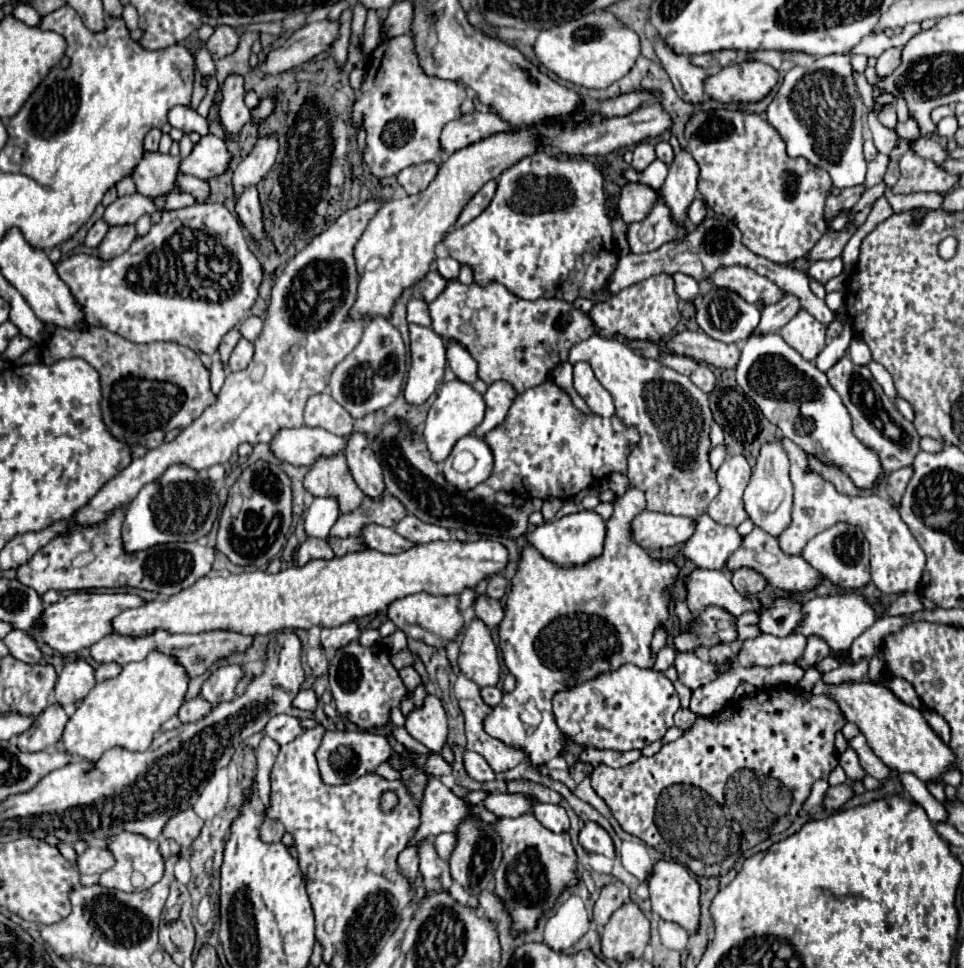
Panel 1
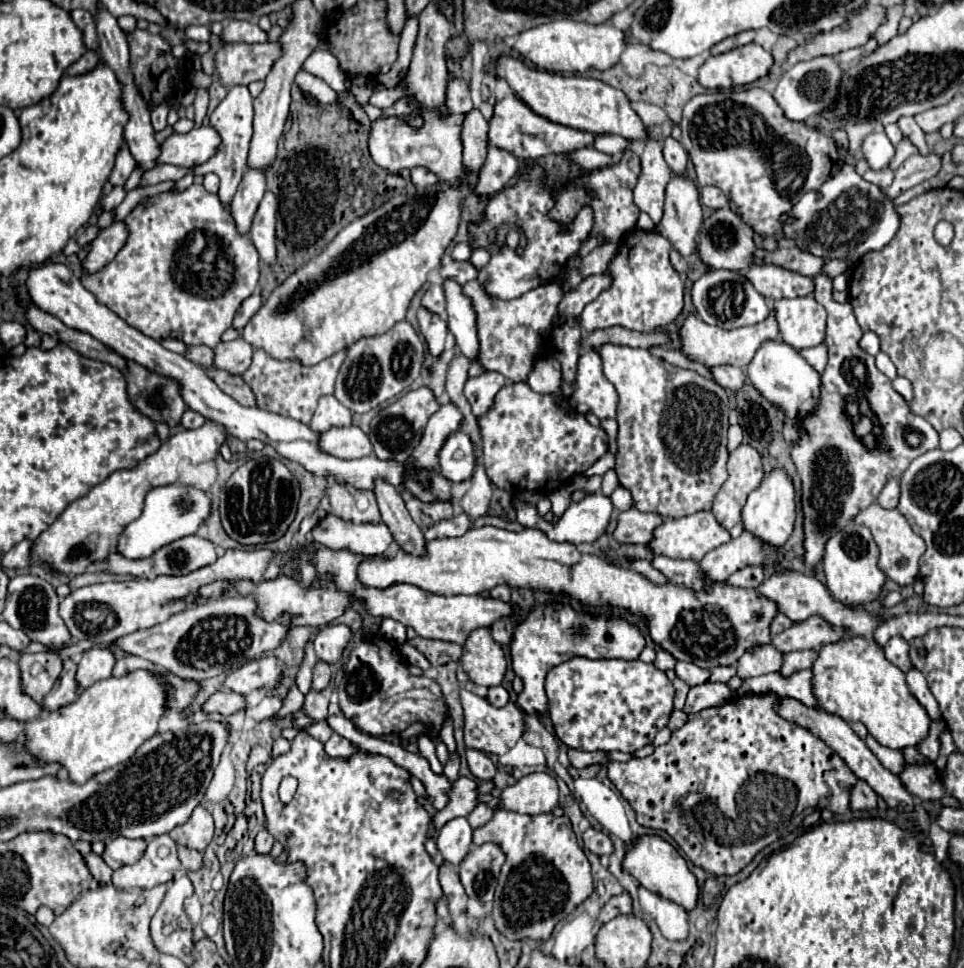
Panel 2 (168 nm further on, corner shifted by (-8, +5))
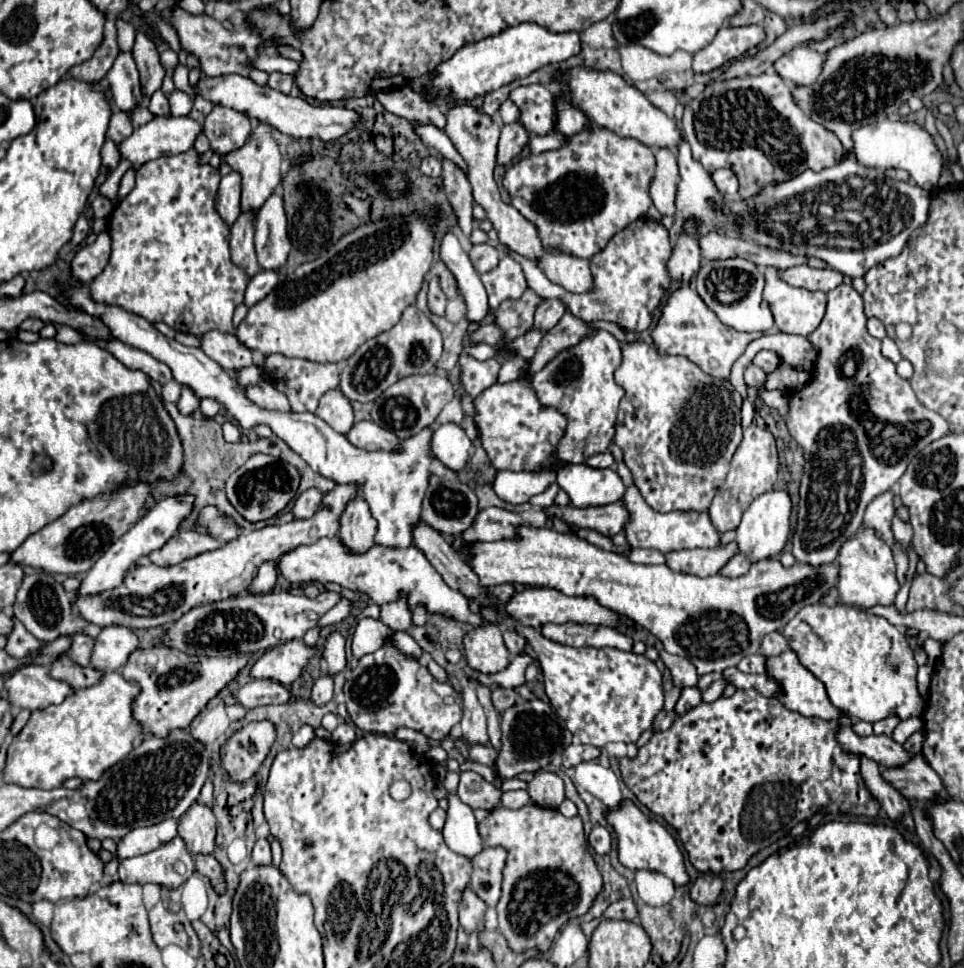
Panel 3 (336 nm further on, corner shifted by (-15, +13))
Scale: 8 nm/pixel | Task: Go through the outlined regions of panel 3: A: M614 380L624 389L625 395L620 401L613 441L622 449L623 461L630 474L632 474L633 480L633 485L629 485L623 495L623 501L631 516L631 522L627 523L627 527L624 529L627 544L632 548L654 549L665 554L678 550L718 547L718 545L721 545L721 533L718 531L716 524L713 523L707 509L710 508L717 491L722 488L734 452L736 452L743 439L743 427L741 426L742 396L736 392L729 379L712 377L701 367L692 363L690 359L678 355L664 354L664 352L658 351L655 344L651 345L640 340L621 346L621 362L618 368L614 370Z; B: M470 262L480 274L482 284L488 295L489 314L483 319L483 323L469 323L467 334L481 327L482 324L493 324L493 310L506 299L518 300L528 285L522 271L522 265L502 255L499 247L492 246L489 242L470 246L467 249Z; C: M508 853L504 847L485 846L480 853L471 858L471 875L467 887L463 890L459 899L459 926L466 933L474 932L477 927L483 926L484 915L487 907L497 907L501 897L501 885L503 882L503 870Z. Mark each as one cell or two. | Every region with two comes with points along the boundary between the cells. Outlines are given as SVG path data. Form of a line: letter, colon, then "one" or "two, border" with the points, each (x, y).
A: two, border (633, 483), (641, 496), (659, 512), (667, 512), (669, 510), (706, 511)
B: two, border (500, 253), (496, 265), (480, 274)
C: two, border (469, 883), (471, 889), (488, 906)

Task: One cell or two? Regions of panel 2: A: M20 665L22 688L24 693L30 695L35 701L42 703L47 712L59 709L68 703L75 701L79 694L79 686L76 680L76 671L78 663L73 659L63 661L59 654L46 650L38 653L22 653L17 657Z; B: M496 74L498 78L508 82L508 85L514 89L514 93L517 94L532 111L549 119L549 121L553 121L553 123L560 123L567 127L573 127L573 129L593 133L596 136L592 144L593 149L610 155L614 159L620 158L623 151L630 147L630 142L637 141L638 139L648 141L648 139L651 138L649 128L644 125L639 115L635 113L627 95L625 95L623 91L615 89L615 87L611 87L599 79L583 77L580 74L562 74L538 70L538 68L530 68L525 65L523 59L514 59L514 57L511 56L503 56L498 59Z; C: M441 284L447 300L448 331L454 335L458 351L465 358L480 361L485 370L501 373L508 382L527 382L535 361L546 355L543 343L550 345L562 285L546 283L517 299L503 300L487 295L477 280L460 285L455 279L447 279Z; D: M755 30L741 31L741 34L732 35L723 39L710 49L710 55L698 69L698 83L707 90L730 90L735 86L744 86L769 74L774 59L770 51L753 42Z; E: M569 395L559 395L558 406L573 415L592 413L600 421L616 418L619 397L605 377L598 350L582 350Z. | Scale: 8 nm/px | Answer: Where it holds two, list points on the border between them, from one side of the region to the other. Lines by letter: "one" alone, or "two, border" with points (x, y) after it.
A: two, border (63, 661), (56, 681), (42, 699), (42, 702)
B: two, border (595, 135), (600, 133), (618, 134), (629, 142)
C: two, border (462, 285), (462, 290), (470, 299), (476, 314), (477, 337), (479, 341), (476, 360)
D: two, border (752, 42), (747, 42), (744, 45), (718, 54), (710, 54)
E: one

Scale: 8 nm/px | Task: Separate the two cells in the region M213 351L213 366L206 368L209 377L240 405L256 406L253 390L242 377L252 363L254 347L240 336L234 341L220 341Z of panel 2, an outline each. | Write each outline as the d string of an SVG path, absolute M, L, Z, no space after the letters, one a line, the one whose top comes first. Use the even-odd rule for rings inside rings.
M240 336L234 341L220 341L213 351L213 366L216 369L227 371L230 375L242 376L252 363L254 347Z
M215 366L206 368L207 374L215 383L217 383L219 389L232 397L244 407L256 406L256 398L254 398L253 390L243 380L242 376L230 375L227 371L216 369Z

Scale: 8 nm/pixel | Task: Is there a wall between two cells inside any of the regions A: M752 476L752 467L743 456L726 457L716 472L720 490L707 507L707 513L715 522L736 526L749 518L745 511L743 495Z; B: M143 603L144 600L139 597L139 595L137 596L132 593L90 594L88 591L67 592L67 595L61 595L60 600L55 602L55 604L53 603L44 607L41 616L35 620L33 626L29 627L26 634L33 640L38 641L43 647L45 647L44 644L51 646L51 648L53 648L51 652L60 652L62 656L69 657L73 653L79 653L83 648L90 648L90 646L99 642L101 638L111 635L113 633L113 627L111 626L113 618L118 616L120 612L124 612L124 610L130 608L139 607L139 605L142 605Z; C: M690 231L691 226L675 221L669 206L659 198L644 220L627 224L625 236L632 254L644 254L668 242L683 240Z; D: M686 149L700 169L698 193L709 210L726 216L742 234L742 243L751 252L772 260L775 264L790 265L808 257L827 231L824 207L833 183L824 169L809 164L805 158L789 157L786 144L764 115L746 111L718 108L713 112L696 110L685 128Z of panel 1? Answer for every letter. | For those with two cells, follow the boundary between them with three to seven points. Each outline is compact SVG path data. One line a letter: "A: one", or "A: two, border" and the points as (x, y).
A: one
B: one
C: one
D: one

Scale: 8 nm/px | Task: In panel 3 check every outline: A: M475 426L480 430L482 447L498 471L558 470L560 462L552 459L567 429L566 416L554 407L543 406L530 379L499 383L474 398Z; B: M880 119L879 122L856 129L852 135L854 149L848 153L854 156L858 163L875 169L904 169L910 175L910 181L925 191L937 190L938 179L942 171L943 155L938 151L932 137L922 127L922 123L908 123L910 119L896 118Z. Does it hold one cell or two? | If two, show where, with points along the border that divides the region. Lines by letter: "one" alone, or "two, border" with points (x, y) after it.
A: one
B: one

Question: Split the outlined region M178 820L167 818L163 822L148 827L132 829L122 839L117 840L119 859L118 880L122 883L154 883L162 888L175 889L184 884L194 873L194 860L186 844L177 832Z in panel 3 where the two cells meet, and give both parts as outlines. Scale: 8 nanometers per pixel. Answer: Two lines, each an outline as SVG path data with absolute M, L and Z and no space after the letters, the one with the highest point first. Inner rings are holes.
M167 818L156 825L132 829L122 839L117 840L118 850L115 856L123 860L154 851L178 836L177 826L178 820Z
M174 837L165 845L145 855L119 860L118 880L122 883L154 883L175 889L194 873L194 860L182 837Z

